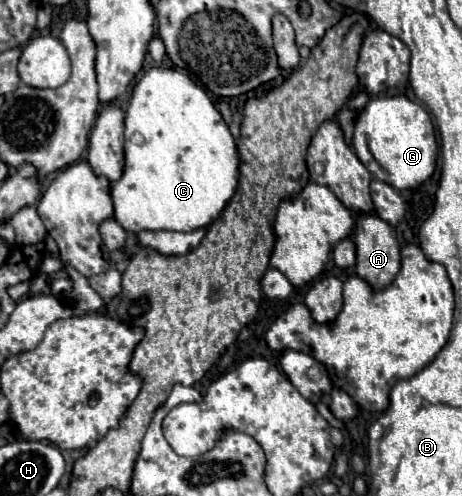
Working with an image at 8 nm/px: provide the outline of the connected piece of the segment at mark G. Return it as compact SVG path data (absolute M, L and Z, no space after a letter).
M406 96L372 98L356 120L356 132L364 134L366 148L386 172L386 184L406 190L416 188L434 174L436 168L436 134L430 114Z

